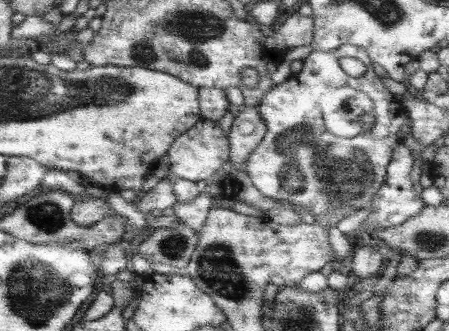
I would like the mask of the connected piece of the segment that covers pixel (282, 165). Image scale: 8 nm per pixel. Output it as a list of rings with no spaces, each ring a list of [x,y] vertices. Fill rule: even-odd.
[[[353,44],[349,46],[339,46],[333,52],[311,52],[305,60],[303,66],[297,74],[291,74],[289,80],[273,86],[263,98],[261,102],[255,106],[263,124],[265,124],[265,136],[263,140],[249,152],[247,162],[245,162],[245,174],[251,178],[251,184],[267,198],[281,202],[281,204],[293,204],[293,206],[301,206],[303,210],[311,212],[313,216],[321,216],[327,212],[339,212],[343,218],[351,216],[353,210],[361,210],[369,204],[369,200],[375,196],[375,192],[379,190],[381,182],[385,180],[385,172],[387,172],[387,164],[391,162],[391,154],[395,148],[399,148],[399,144],[403,142],[403,138],[407,134],[411,134],[411,122],[409,116],[405,112],[405,108],[401,106],[401,102],[397,102],[395,96],[391,96],[383,84],[381,78],[377,78],[373,74],[373,64],[367,58],[367,52],[363,48],[357,48]],[[341,58],[355,58],[359,62],[363,62],[363,66],[367,68],[363,76],[359,78],[349,78],[347,74],[343,74],[343,70],[339,68],[339,60]],[[339,86],[349,86],[353,90],[363,92],[371,102],[373,102],[373,126],[371,130],[365,130],[353,138],[335,138],[331,136],[327,130],[323,130],[321,118],[317,114],[317,98],[323,94],[323,90],[327,88],[339,88]]]

